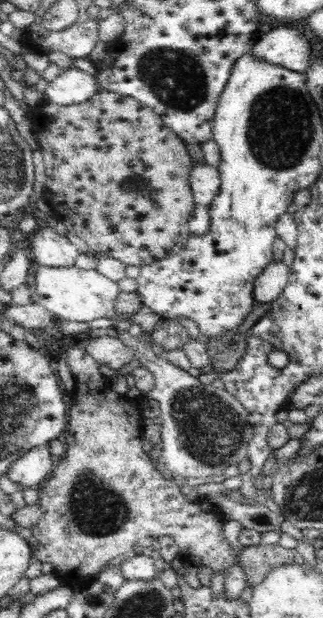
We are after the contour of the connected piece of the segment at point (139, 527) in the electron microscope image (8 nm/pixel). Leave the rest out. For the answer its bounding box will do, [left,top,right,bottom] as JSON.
[31,343,304,590]

